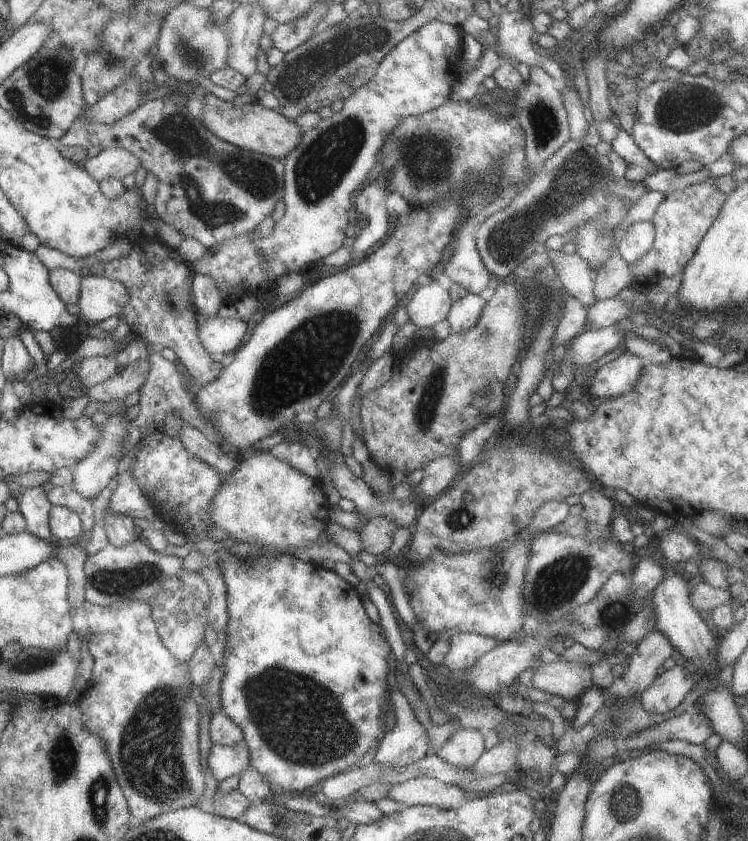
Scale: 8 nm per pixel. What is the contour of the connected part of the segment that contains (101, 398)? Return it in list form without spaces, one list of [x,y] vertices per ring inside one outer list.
[[[137,360],[121,372],[113,374],[109,380],[95,384],[91,388],[83,388],[83,394],[89,398],[89,402],[111,402],[111,400],[125,400],[131,392],[137,392],[149,374],[149,360]]]

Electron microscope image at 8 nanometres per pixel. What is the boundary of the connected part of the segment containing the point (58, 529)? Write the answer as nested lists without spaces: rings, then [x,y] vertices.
[[[53,506],[49,512],[49,528],[55,542],[83,540],[83,522],[79,514],[69,508]]]

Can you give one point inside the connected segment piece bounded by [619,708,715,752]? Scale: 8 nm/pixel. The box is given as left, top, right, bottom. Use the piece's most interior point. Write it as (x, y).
(691, 726)

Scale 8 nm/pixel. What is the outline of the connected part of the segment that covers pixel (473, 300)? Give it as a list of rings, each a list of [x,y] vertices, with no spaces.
[[[485,288],[479,294],[467,294],[461,300],[453,302],[449,314],[447,314],[447,322],[449,322],[449,330],[459,334],[465,330],[471,330],[471,326],[475,326],[475,322],[479,322],[479,316],[483,312],[485,302],[493,296],[495,290]]]

